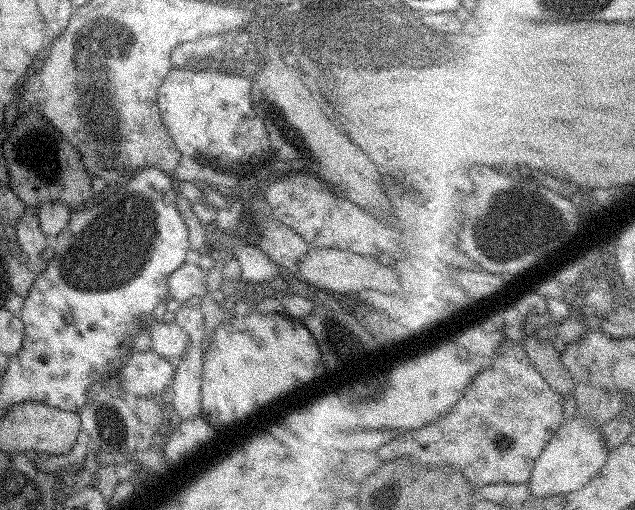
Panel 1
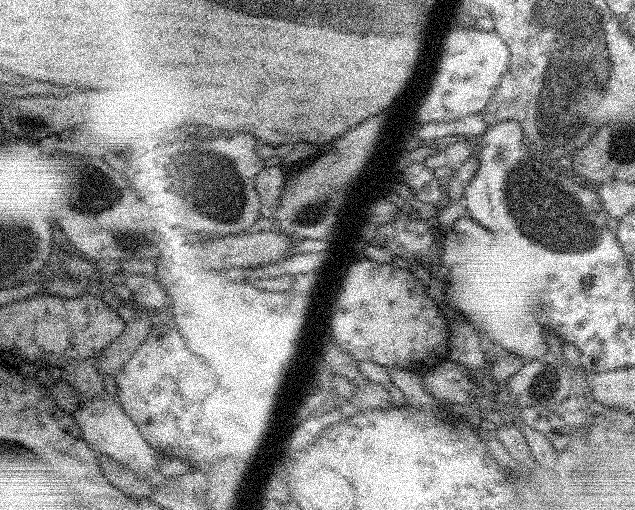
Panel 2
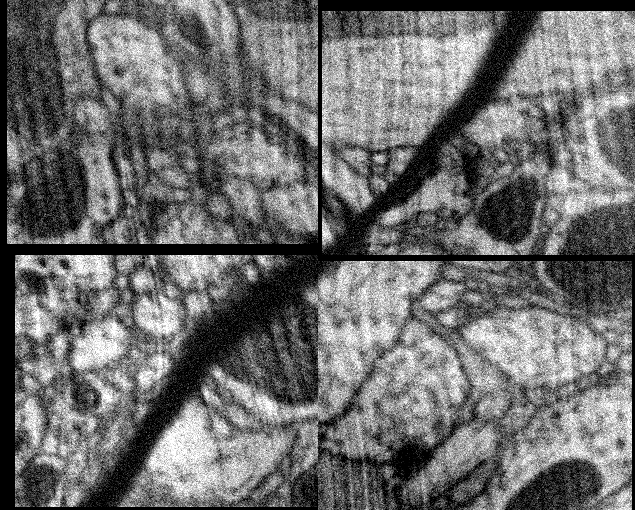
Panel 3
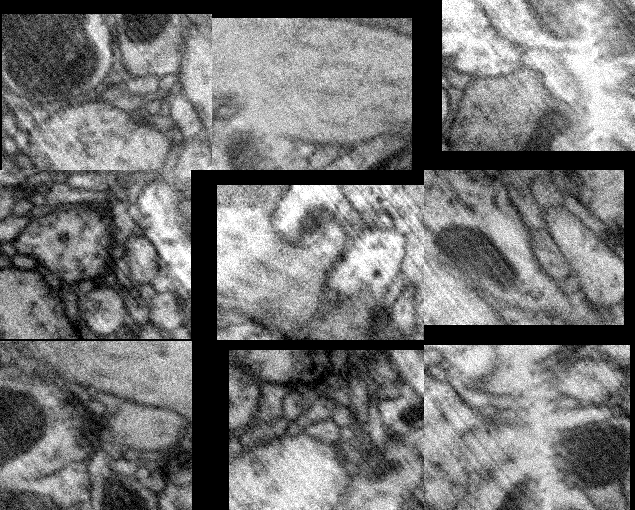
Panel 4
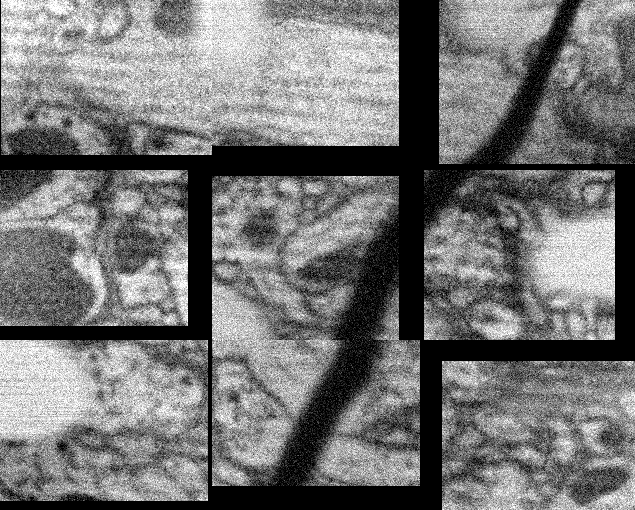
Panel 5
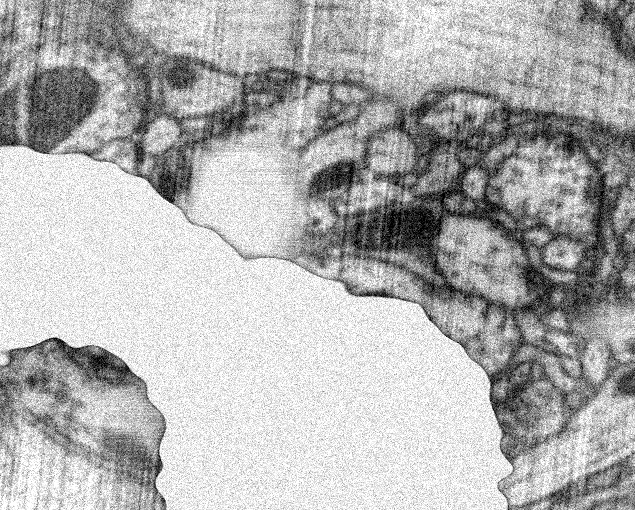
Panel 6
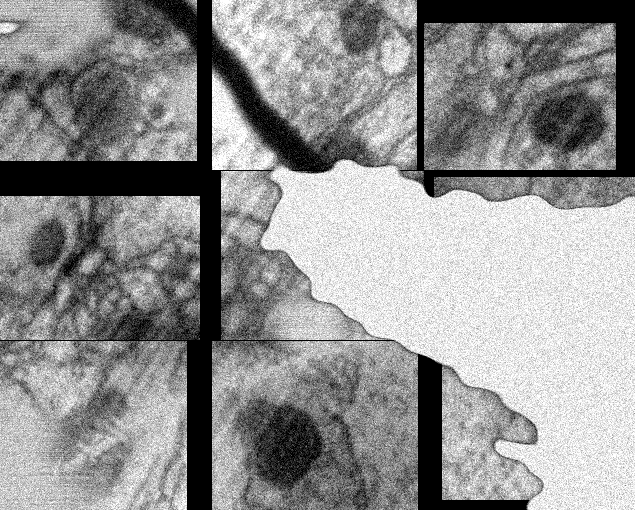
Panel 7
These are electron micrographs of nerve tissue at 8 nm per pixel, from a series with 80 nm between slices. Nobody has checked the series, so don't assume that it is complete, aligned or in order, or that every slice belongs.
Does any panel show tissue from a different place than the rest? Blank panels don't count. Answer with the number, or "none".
7

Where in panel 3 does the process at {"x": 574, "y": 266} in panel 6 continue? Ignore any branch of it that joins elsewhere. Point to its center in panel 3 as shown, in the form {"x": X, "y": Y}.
{"x": 157, "y": 315}

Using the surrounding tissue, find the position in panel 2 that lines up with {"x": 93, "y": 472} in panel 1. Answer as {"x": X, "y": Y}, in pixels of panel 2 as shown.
{"x": 570, "y": 425}

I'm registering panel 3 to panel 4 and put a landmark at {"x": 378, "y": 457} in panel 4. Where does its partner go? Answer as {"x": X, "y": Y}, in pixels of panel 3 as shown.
{"x": 117, "y": 446}

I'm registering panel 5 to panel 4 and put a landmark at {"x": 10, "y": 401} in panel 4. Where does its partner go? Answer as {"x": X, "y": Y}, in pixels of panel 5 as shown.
{"x": 33, "y": 139}

